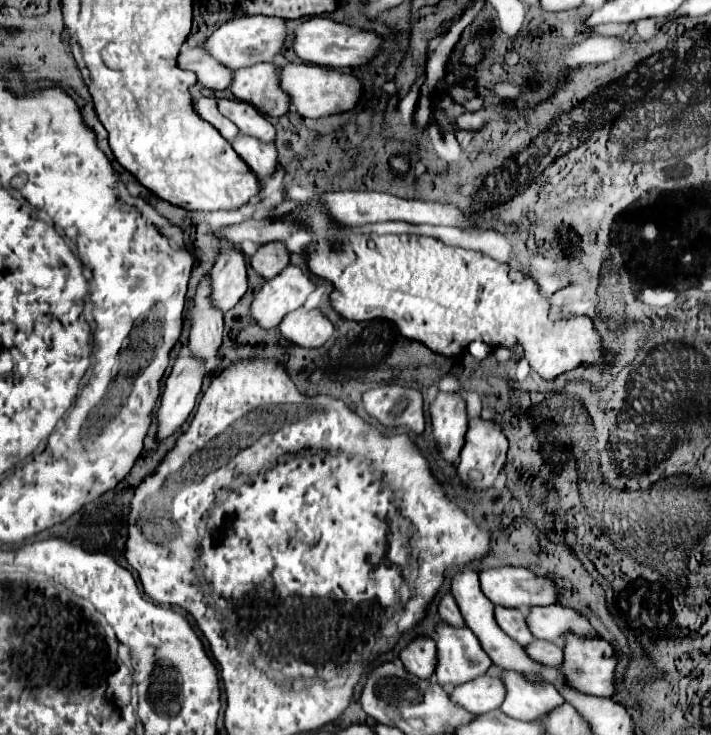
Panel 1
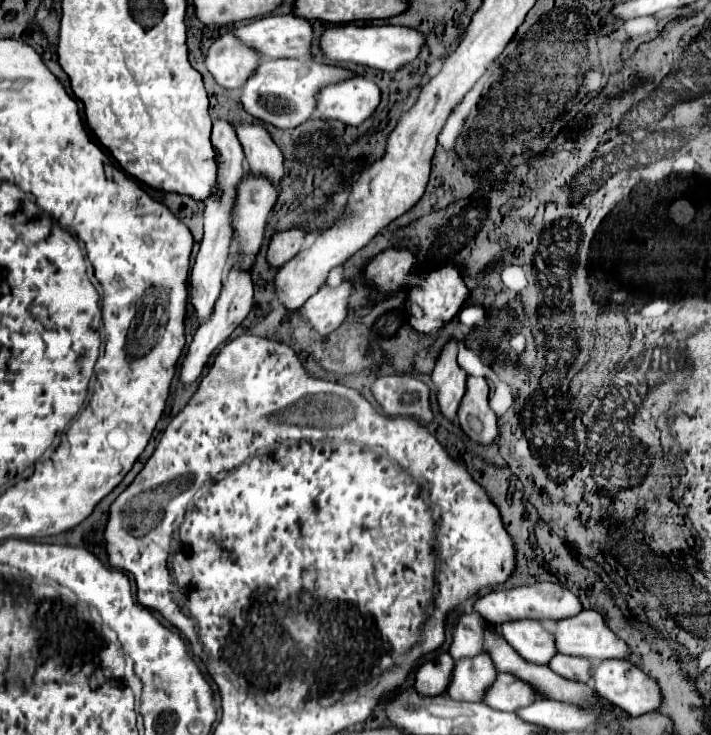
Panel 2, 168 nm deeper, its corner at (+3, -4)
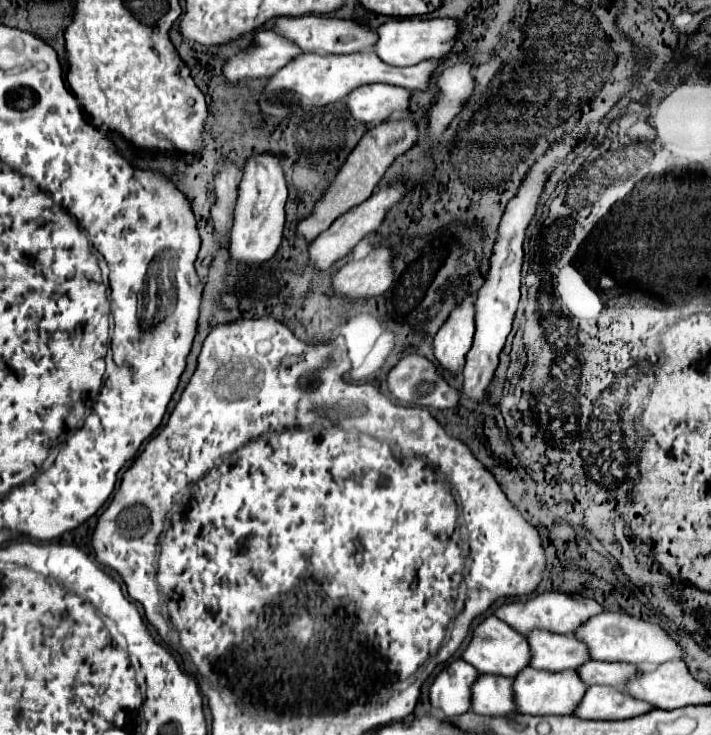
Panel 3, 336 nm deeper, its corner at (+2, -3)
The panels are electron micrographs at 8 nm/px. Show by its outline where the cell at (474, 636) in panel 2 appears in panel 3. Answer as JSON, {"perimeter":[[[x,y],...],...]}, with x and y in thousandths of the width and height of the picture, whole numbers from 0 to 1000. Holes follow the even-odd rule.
{"perimeter":[[[685,838],[671,854],[665,857],[665,865],[651,887],[651,898],[668,906],[677,917],[705,917],[722,922],[730,912],[736,912],[744,903],[744,876],[736,863],[724,860],[719,852],[713,852],[707,844],[699,838]]]}

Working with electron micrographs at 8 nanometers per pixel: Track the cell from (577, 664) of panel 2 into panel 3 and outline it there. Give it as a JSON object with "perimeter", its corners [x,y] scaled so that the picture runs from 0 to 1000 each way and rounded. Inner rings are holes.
{"perimeter":[[[828,898],[823,903],[817,903],[814,909],[809,909],[809,914],[814,917],[814,922],[826,931],[854,931],[854,933],[868,933],[876,936],[876,931],[893,920],[896,909],[887,903],[876,903],[876,901],[837,901]]]}

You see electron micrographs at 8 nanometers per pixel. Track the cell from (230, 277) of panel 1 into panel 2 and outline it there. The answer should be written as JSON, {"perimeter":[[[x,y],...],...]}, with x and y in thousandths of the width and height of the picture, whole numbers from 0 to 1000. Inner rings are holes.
{"perimeter":[[[343,238],[343,246],[335,252],[332,290],[326,298],[326,309],[332,314],[329,355],[346,358],[346,363],[357,358],[357,344],[371,328],[374,298],[385,276],[385,254],[380,254],[374,244],[352,244],[352,238]]]}

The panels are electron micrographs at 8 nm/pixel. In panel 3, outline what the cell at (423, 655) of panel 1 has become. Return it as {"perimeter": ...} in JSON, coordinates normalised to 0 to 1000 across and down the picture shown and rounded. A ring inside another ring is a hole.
{"perimeter":[[[643,895],[629,903],[603,936],[603,952],[609,963],[617,963],[629,977],[646,974],[660,966],[662,931],[671,922],[671,912],[654,898]]]}

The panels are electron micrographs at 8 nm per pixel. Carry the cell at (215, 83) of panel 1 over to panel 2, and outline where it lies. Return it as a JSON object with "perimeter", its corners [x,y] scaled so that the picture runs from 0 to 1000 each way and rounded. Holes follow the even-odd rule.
{"perimeter":[[[323,45],[307,50],[290,75],[293,97],[301,102],[304,113],[318,121],[340,118],[363,88],[366,72]]]}

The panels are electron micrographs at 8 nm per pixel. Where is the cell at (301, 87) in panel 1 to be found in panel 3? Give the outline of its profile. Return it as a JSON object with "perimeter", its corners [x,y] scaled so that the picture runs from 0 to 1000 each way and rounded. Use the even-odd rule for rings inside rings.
{"perimeter":[[[513,114],[488,131],[494,158],[513,169],[536,169],[550,152],[575,147],[575,122],[547,114]]]}

